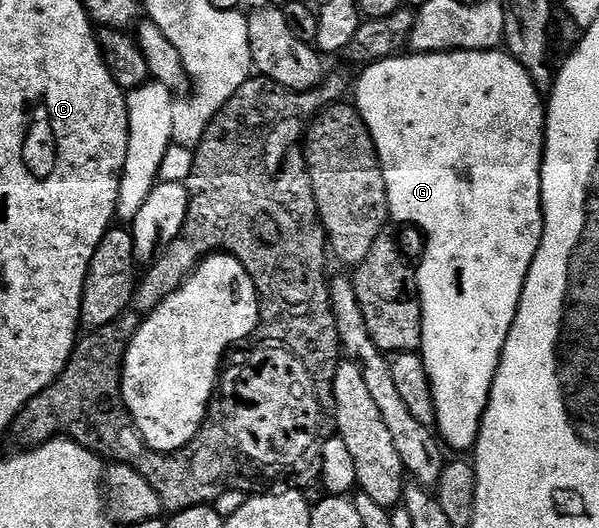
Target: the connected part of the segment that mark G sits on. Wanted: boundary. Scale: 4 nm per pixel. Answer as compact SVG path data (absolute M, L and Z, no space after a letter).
M489 49L488 51L456 51L455 53L416 53L410 57L389 57L375 65L365 66L358 77L358 101L356 108L364 119L382 164L386 194L390 204L391 218L402 225L415 225L426 232L426 254L422 266L417 266L418 298L422 300L422 362L428 371L428 379L436 407L436 433L447 450L473 450L478 442L482 416L490 402L490 392L498 364L508 339L508 331L516 319L518 304L524 291L524 283L536 251L542 242L542 154L546 147L546 110L543 94L524 71L524 67L509 52Z

